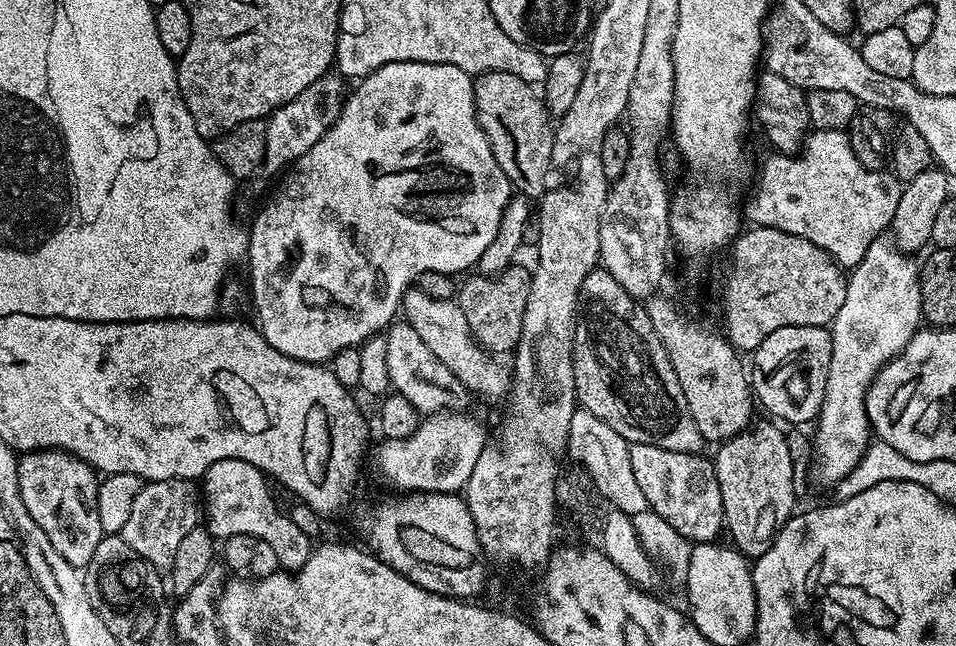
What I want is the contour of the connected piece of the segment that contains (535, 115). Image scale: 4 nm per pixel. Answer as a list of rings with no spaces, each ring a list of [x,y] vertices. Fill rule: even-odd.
[[[505,72],[479,73],[472,81],[472,89],[476,117],[486,134],[486,142],[490,142],[490,150],[494,150],[494,158],[498,158],[498,166],[508,170],[506,174],[528,190],[528,198],[538,198],[538,190],[542,189],[536,184],[542,170],[546,170],[544,164],[553,164],[546,162],[546,158],[552,158],[554,135],[554,124],[541,93],[518,78],[518,74]]]

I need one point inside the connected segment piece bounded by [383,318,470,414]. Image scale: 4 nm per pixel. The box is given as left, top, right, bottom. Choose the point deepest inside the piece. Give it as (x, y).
(413, 372)

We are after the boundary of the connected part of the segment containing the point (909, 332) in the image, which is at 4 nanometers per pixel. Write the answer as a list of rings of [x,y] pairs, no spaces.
[[[883,235],[874,242],[870,242],[870,248],[858,262],[856,268],[851,269],[846,286],[846,302],[832,320],[830,331],[833,338],[833,354],[830,359],[830,372],[826,381],[825,398],[821,404],[816,427],[816,476],[824,484],[835,486],[839,484],[858,462],[865,459],[868,448],[868,436],[870,440],[870,425],[866,414],[866,402],[864,395],[872,384],[882,366],[887,364],[892,357],[898,355],[914,338],[922,324],[920,310],[920,269],[919,263],[915,264],[913,257],[903,252],[895,240]]]

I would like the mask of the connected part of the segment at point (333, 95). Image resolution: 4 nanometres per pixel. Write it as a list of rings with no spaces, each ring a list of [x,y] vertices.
[[[329,74],[318,78],[318,82],[310,82],[298,98],[286,102],[281,108],[273,110],[266,120],[266,154],[264,155],[263,171],[283,173],[285,169],[296,163],[302,154],[306,154],[334,126],[340,116],[346,99],[345,81],[339,75]]]

